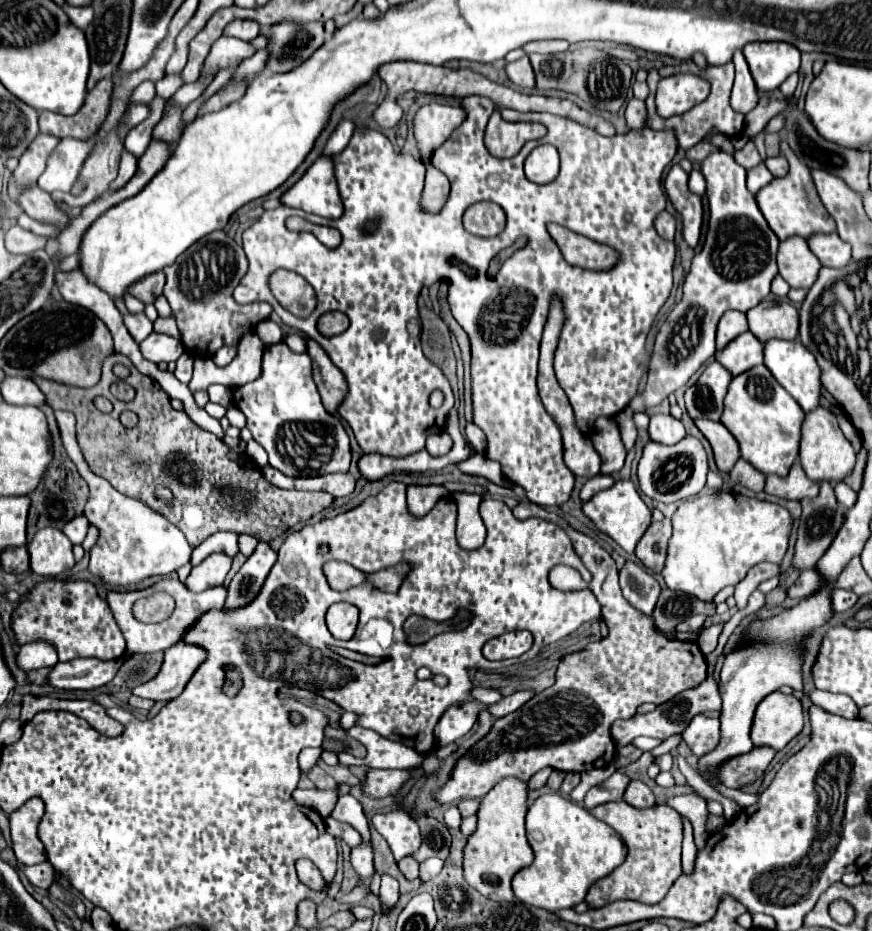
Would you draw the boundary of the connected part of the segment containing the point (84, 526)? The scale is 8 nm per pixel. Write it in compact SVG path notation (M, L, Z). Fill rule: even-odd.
M76 516L72 522L68 522L68 526L64 526L64 534L68 536L68 540L72 544L82 544L84 538L86 538L86 532L88 532L88 518L84 516Z

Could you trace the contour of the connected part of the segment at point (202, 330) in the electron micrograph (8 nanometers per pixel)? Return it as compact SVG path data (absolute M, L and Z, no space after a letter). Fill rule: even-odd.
M216 230L216 232L208 234L208 238L200 238L200 242L196 242L196 246L190 246L184 254L180 254L180 258L172 266L164 268L164 274L166 274L164 296L174 310L178 330L182 334L182 344L188 350L188 354L192 354L192 358L212 358L214 352L222 346L236 348L240 344L240 340L250 330L256 328L256 324L260 320L266 320L270 316L272 306L266 302L254 302L254 304L240 306L232 298L234 288L240 284L240 280L244 278L246 272L248 272L248 258L246 258L242 246L238 246L224 230Z

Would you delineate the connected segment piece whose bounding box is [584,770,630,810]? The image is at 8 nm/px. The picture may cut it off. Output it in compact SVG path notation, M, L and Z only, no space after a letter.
M616 770L608 780L604 780L602 784L598 784L596 788L592 788L592 790L586 794L584 806L586 806L588 810L592 810L594 806L604 804L604 802L618 802L618 800L624 798L624 792L626 792L628 784L630 784L630 778L628 778L624 772Z

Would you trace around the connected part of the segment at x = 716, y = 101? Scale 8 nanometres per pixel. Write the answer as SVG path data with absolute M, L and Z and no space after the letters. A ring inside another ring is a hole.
M682 62L678 66L664 66L660 70L652 70L648 74L648 86L650 86L650 96L646 100L646 106L648 106L648 126L652 130L674 130L676 134L676 140L678 140L678 146L680 148L692 148L696 146L712 128L716 128L720 134L726 134L726 136L736 136L742 132L744 128L744 116L734 112L732 106L730 106L730 92L732 92L732 82L734 82L734 64L728 62L724 66L708 66L706 70L700 70L694 62ZM678 72L690 72L690 74L698 74L698 76L704 76L710 86L712 86L712 94L708 94L708 98L702 102L702 104L696 104L694 108L690 108L688 112L680 114L680 116L672 116L672 118L662 118L658 112L656 112L656 104L654 104L654 98L656 98L656 86L658 82L662 80L662 76L672 76L672 74L678 74Z

